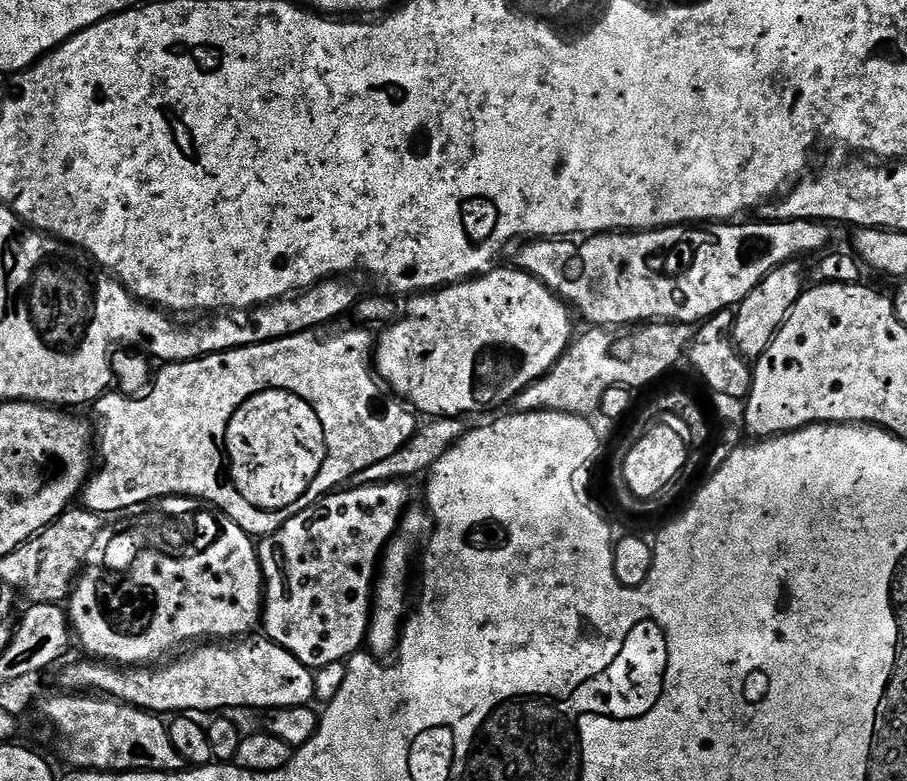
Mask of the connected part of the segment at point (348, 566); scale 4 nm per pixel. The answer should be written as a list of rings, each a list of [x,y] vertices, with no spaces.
[[[386,480],[379,484],[362,484],[349,487],[347,490],[330,492],[327,496],[323,496],[314,506],[302,510],[302,514],[294,514],[294,518],[290,518],[290,522],[286,522],[278,530],[274,530],[274,534],[263,537],[259,541],[260,565],[264,571],[262,632],[264,628],[263,635],[267,639],[272,640],[286,650],[290,650],[290,654],[294,654],[294,658],[298,658],[298,662],[302,662],[306,667],[313,670],[347,661],[349,656],[353,656],[355,652],[359,652],[365,647],[368,639],[368,624],[372,621],[372,601],[374,599],[374,589],[380,561],[385,548],[391,544],[392,537],[399,533],[400,522],[413,503],[412,492],[408,487],[409,485],[402,480]]]

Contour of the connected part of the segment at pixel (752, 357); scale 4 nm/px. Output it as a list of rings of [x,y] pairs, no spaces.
[[[799,259],[790,260],[766,274],[766,278],[762,278],[762,282],[758,282],[758,286],[754,286],[754,290],[750,290],[748,297],[735,309],[732,342],[745,360],[755,362],[763,354],[786,322],[790,310],[794,310],[800,295],[806,291],[806,268],[800,264],[803,263]]]

